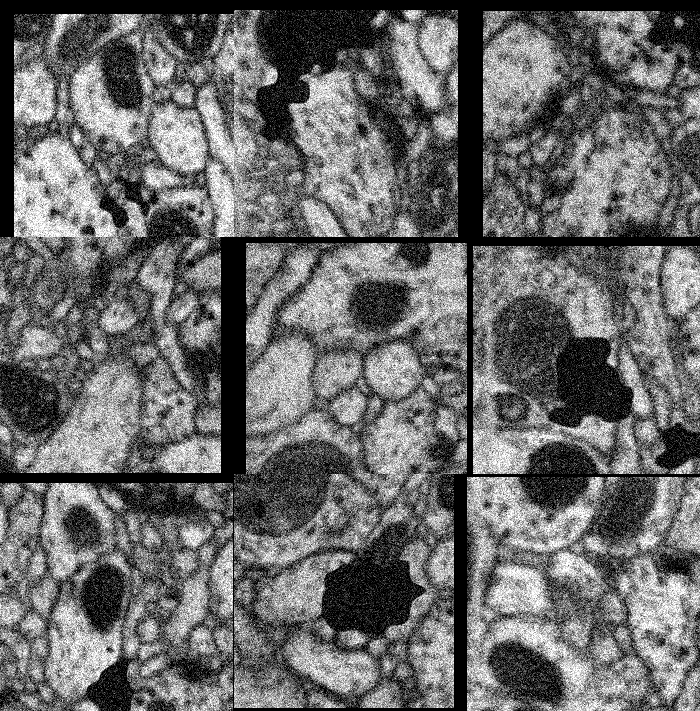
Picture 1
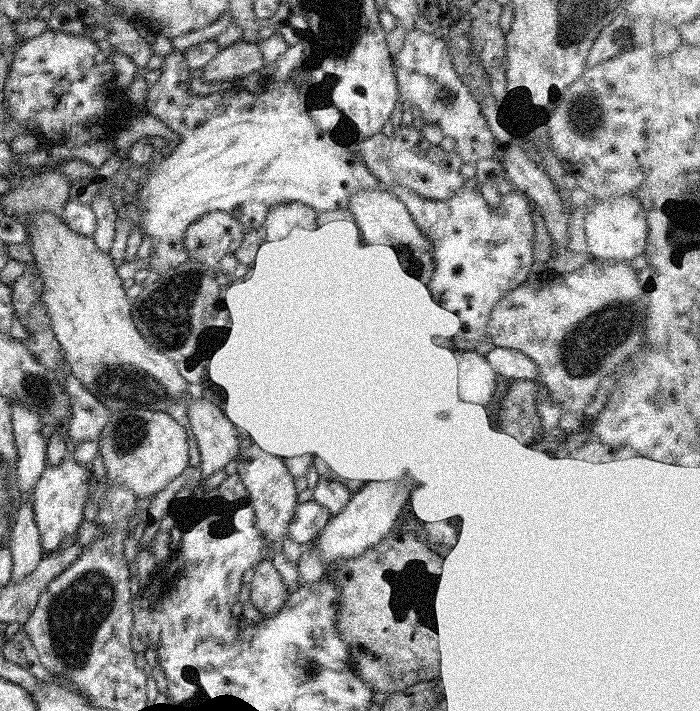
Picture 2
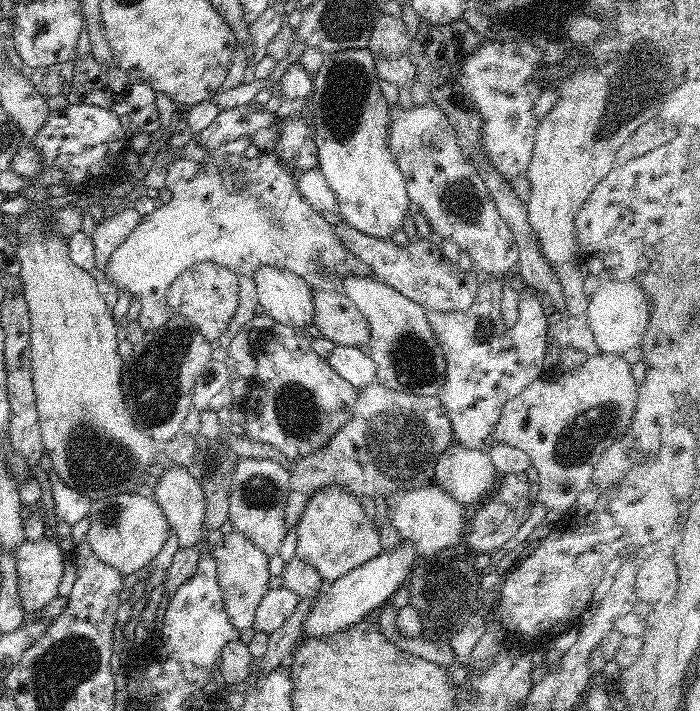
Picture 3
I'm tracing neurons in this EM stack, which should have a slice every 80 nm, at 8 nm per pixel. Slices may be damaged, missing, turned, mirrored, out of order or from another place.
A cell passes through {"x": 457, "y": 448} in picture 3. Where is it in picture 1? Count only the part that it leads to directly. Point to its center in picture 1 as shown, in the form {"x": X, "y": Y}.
{"x": 442, "y": 37}

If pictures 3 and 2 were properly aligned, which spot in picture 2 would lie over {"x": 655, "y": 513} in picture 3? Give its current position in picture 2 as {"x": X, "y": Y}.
{"x": 674, "y": 432}

